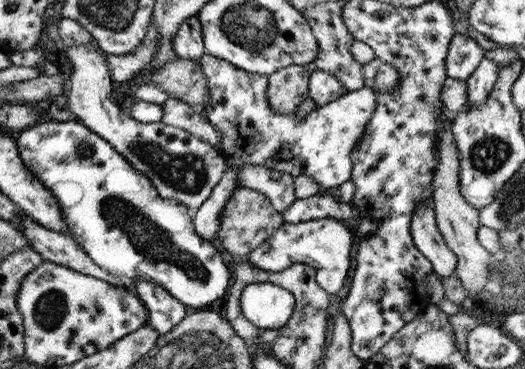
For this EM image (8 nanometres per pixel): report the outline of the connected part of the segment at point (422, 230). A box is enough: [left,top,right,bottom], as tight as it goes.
[409,201,457,278]

